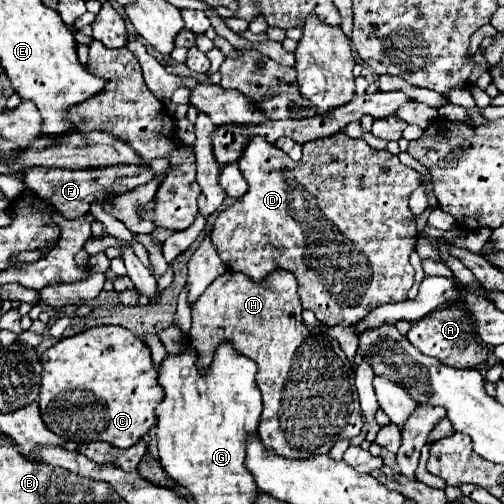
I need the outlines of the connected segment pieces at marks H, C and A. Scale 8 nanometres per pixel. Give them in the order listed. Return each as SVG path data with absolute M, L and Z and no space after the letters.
M274 269L260 283L238 271L226 271L214 279L204 295L192 305L192 343L200 353L198 365L208 367L212 353L220 341L232 339L236 349L258 363L256 383L262 393L264 411L258 427L262 443L278 455L304 459L316 453L328 453L340 439L350 439L362 429L362 411L354 385L354 369L340 349L338 341L328 335L328 325L322 323L320 331L312 331L302 319L302 305L296 295L296 277L286 269Z
M116 325L92 327L78 335L60 339L40 355L40 361L44 365L38 397L40 413L46 427L62 439L76 443L106 441L114 447L128 449L156 425L156 405L164 399L164 391L156 381L158 373L148 345L132 331Z
M450 303L450 305L438 307L428 317L414 321L406 337L424 355L436 357L438 361L442 361L450 367L456 367L456 369L474 369L480 363L484 363L488 357L488 349L484 347L484 343L478 341L472 313L466 307L462 307L460 303Z

